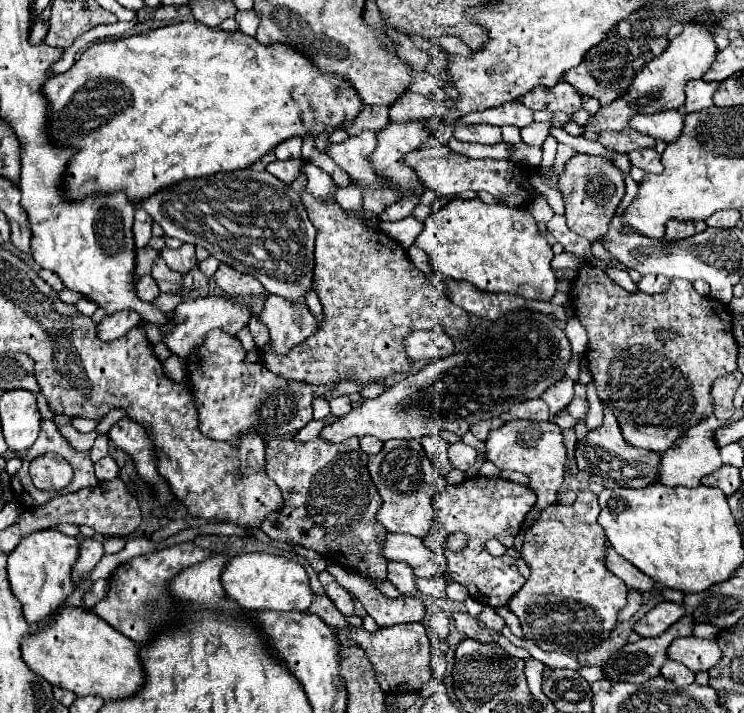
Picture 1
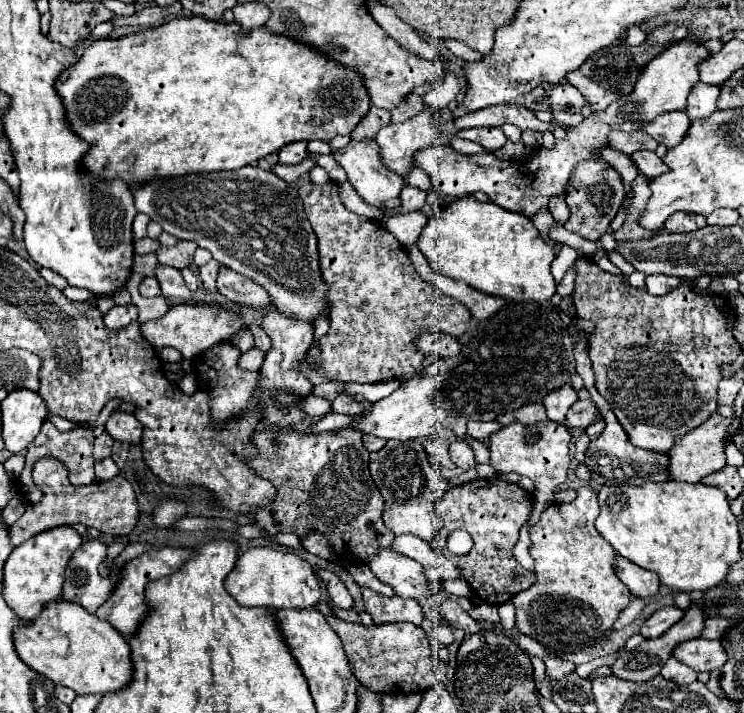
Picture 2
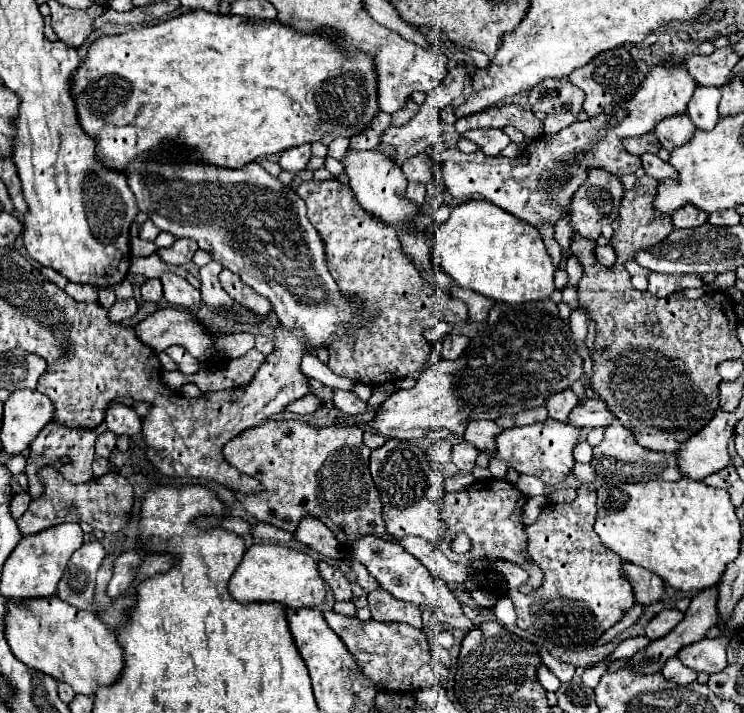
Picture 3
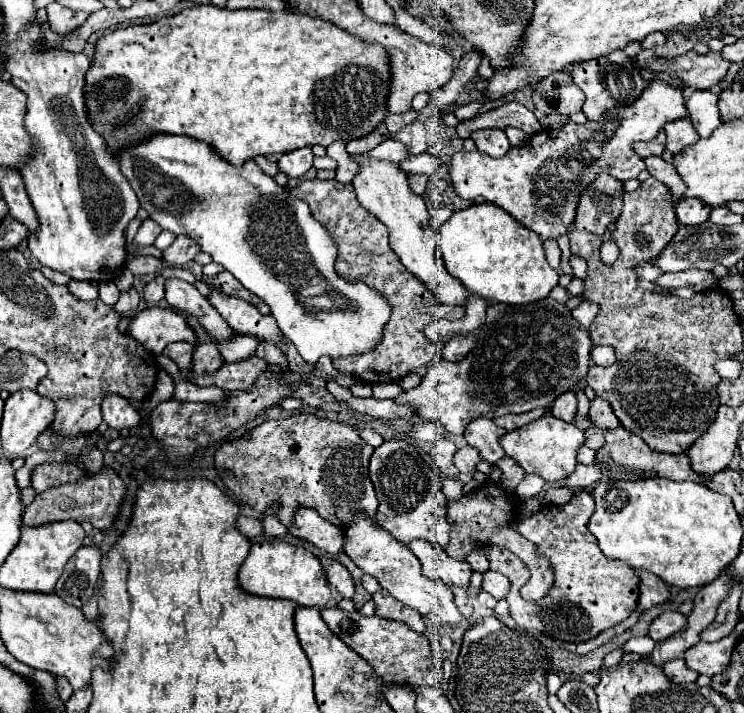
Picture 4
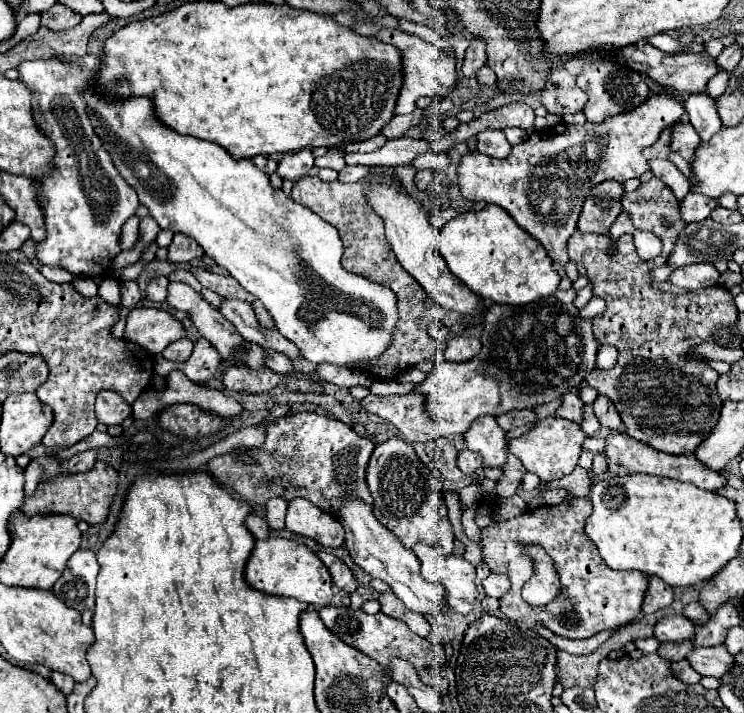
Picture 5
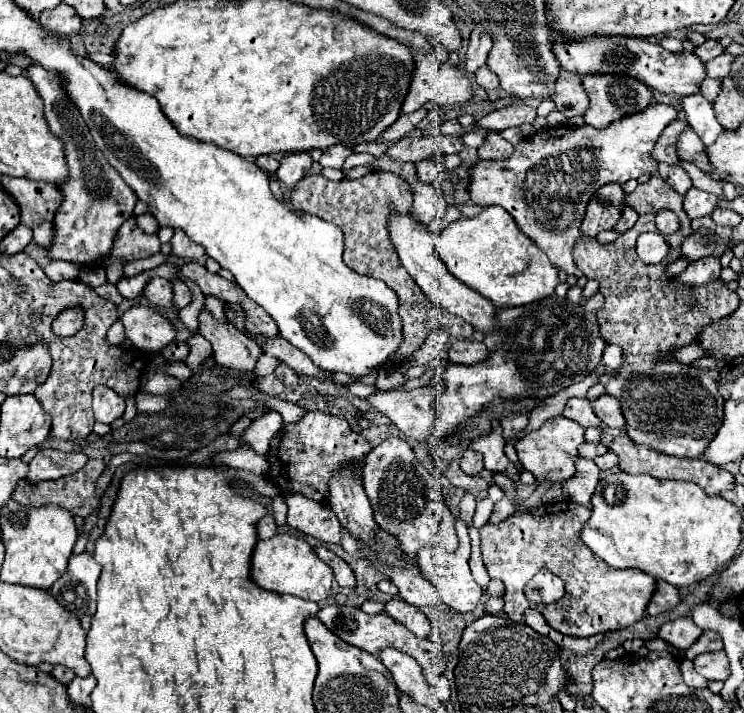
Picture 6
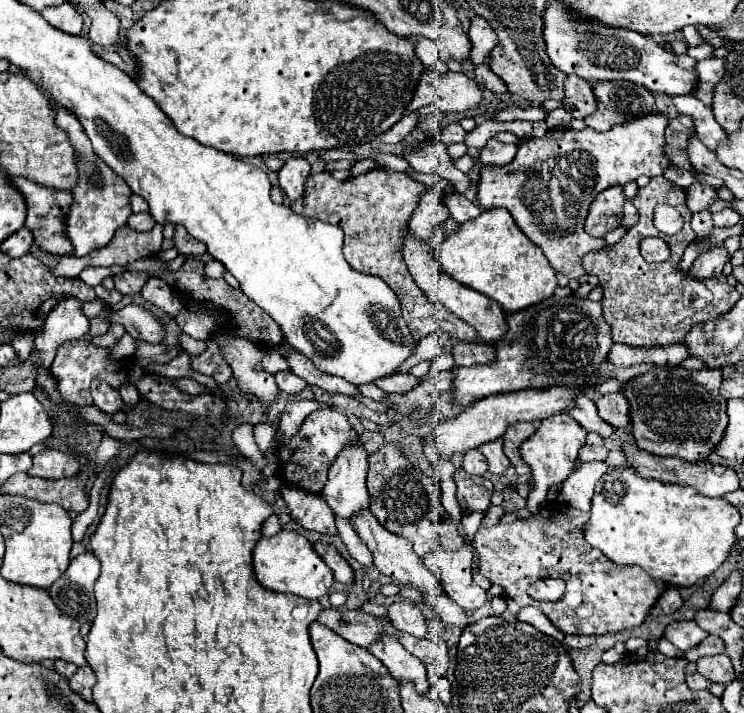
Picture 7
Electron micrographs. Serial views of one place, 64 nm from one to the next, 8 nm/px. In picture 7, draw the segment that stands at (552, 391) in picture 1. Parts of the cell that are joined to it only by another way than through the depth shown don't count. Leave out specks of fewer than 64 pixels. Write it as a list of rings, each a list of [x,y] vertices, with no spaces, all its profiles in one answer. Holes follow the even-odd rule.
[[[580,396],[580,400],[576,400],[576,408],[568,408],[566,414],[570,414],[576,422],[580,422],[588,432],[598,432],[602,438],[614,434],[614,428],[598,416],[598,410],[588,396]]]

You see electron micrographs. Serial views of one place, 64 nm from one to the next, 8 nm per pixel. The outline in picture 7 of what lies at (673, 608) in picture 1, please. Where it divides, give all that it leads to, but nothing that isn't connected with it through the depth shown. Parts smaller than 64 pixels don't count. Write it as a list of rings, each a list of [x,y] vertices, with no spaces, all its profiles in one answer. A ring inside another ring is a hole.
[[[678,620],[668,624],[668,628],[664,630],[664,638],[670,640],[682,652],[698,646],[706,636],[708,632],[702,630],[694,620]]]

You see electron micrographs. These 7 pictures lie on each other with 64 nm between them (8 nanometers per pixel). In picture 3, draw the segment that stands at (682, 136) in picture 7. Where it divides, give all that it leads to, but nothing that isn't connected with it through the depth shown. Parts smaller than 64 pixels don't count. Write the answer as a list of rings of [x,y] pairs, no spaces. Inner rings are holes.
[[[634,136],[634,138],[628,138],[624,140],[624,146],[630,154],[636,154],[636,156],[642,156],[644,152],[658,152],[660,150],[660,144],[654,136]]]

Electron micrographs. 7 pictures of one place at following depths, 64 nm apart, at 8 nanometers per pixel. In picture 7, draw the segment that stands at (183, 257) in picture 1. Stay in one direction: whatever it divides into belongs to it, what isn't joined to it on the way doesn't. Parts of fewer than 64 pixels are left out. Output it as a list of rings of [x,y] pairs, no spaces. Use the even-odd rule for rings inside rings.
[[[178,226],[174,230],[174,248],[182,256],[194,256],[194,258],[198,258],[198,256],[202,256],[206,252],[206,246],[202,242],[194,240],[192,236],[188,236],[188,232],[182,226]]]

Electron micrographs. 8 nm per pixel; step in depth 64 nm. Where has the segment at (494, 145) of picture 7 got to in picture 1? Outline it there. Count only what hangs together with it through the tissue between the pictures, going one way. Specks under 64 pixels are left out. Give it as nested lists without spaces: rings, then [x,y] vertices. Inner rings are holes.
[[[490,124],[458,126],[454,130],[454,138],[460,142],[478,142],[478,144],[500,144],[502,142],[500,128],[490,126]]]

